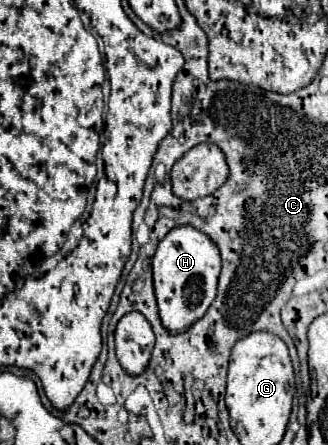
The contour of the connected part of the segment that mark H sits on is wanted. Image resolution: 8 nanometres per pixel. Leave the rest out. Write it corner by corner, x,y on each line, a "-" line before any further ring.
175,227
165,235
165,239
157,247
157,253
153,255
153,283
161,323
171,335
187,331
197,319
207,313
209,305
215,299
219,271
219,249
205,233
193,227

